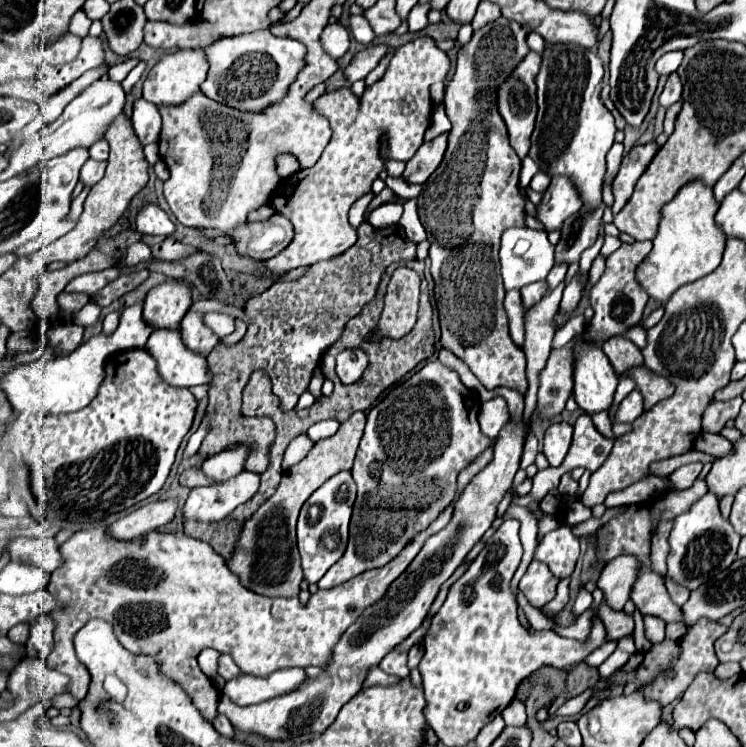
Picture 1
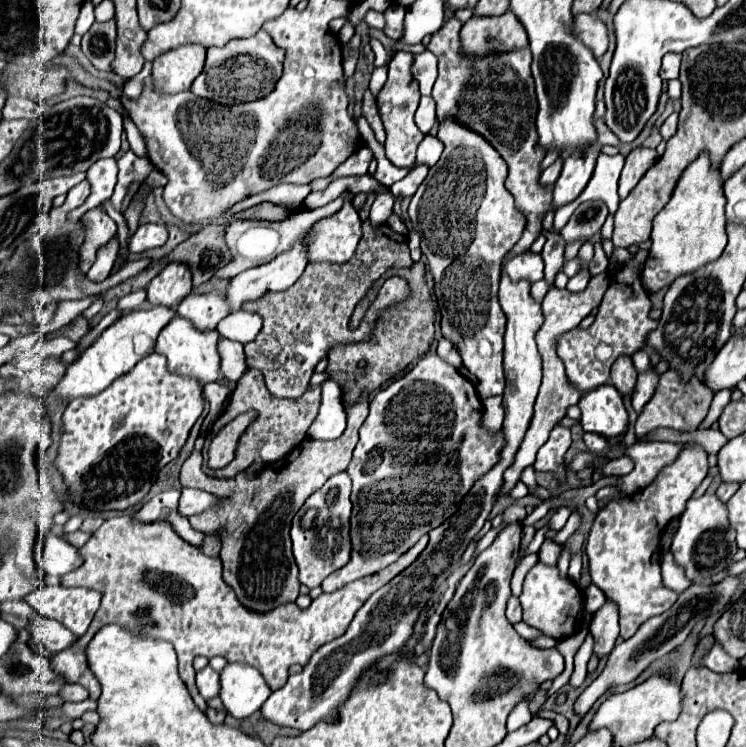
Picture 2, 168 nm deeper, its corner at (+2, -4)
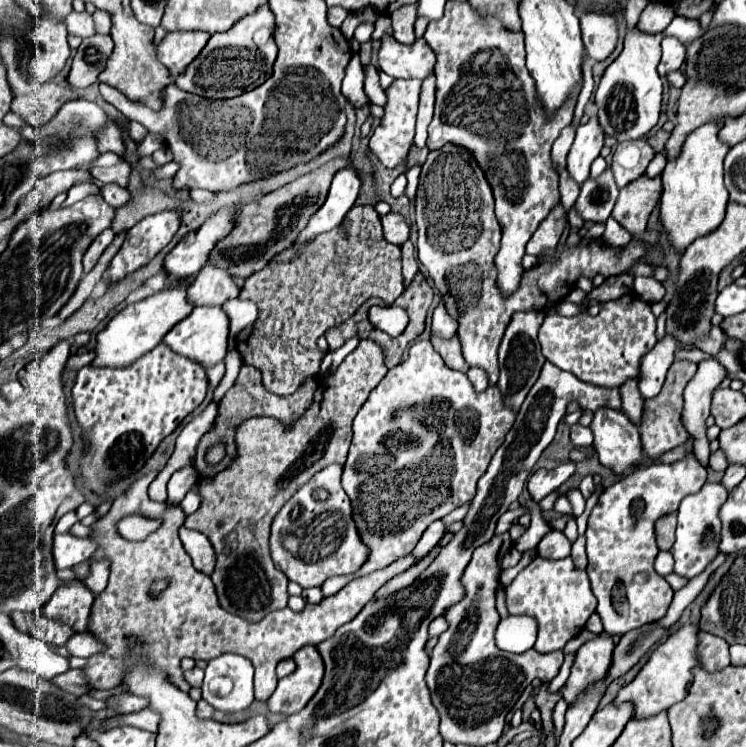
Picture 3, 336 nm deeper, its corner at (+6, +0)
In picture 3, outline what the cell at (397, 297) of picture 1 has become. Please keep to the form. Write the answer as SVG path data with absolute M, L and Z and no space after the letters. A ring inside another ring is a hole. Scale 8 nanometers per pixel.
M354 206L344 220L346 226L318 234L314 240L304 244L292 260L282 264L268 264L260 272L252 274L240 290L240 298L256 302L258 320L254 322L252 332L244 344L238 346L238 352L244 364L256 366L262 372L264 388L274 394L292 394L304 382L304 378L318 374L326 352L318 348L316 340L326 330L342 324L372 296L394 296L396 300L404 292L400 248L388 244L382 238L382 224L374 206Z

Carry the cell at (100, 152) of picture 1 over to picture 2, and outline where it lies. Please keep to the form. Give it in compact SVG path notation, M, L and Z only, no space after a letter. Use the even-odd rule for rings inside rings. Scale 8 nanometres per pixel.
M106 158L106 160L98 160L88 168L88 182L92 184L92 194L88 196L88 200L78 206L74 212L70 212L70 220L76 222L84 212L92 210L94 206L102 204L104 200L108 200L114 192L116 186L116 174L118 174L118 166L116 166L116 158Z

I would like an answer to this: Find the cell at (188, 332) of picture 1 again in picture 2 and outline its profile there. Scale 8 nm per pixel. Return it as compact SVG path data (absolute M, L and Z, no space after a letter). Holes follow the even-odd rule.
M218 292L190 294L178 304L176 314L188 318L198 330L214 330L218 322L228 314L228 308L224 296Z

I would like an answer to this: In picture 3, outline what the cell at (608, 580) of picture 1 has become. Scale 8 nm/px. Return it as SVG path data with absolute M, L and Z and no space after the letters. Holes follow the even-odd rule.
M600 634L594 640L580 646L576 662L572 666L572 674L562 688L568 706L576 704L578 696L588 686L606 678L612 664L612 652L614 652L614 642L606 634Z

